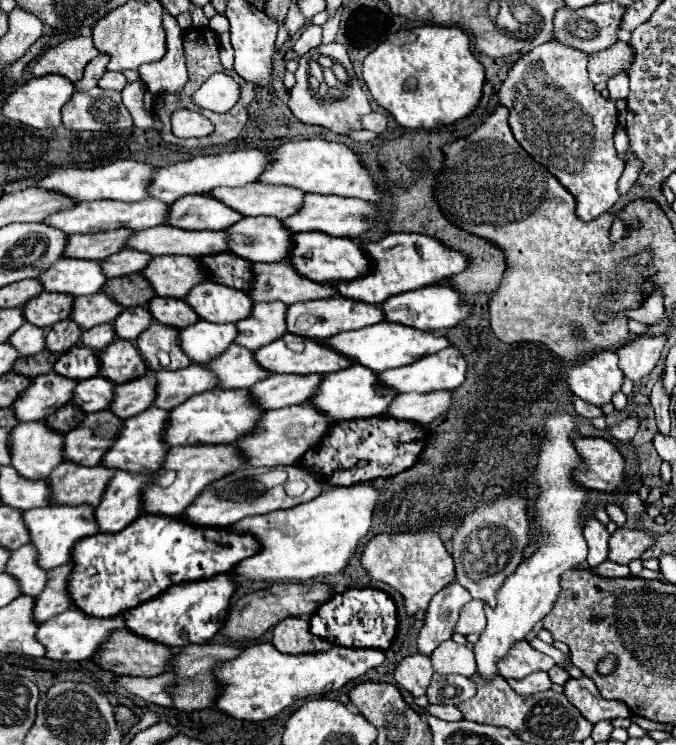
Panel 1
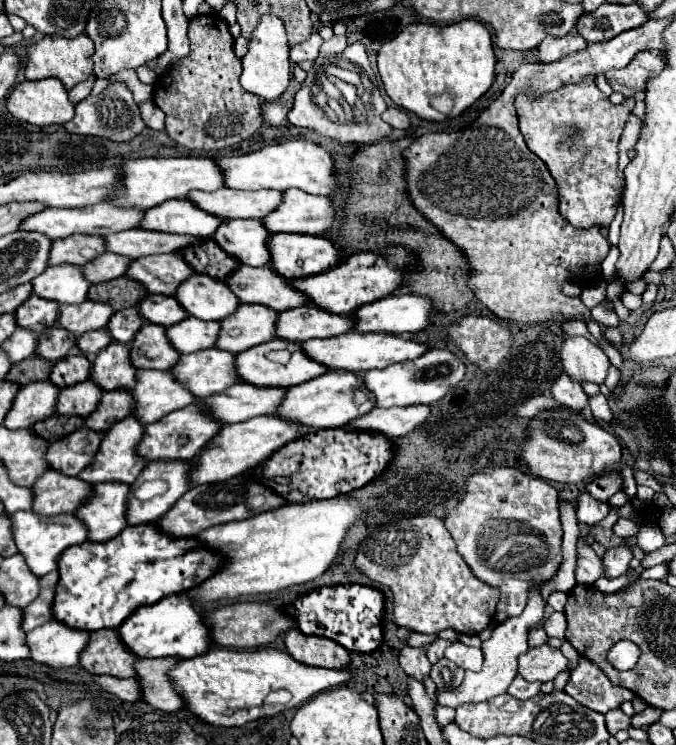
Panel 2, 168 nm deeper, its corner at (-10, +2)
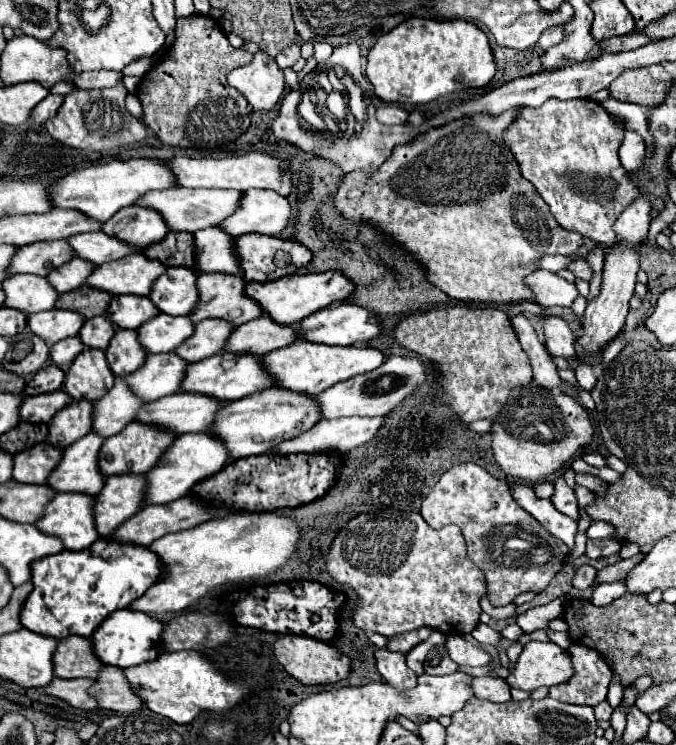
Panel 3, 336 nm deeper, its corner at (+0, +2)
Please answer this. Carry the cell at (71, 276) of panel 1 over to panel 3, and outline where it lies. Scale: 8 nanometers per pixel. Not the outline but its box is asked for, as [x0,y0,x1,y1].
[2,274,58,314]

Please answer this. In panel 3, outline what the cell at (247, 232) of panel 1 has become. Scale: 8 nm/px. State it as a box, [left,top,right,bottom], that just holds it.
[194,226,240,274]

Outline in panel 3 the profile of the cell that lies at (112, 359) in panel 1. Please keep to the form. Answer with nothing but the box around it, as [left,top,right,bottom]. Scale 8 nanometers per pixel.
[64,350,114,400]

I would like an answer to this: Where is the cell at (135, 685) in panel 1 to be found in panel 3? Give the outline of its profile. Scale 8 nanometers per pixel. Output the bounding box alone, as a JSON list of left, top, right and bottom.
[44,678,96,710]

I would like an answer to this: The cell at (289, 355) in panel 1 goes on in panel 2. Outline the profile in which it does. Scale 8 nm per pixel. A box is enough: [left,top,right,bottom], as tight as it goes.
[236,338,328,388]

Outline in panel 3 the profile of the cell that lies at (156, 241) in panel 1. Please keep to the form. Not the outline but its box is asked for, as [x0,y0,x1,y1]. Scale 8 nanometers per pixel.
[68,230,134,266]

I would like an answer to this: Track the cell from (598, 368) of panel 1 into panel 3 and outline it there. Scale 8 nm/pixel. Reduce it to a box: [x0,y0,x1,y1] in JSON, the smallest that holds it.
[544,316,574,358]

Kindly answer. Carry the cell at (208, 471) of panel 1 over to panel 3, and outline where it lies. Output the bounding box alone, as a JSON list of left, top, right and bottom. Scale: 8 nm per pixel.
[94,474,144,536]

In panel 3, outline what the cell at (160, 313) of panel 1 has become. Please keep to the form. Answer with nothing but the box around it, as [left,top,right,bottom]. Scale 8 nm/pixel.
[106,296,156,330]

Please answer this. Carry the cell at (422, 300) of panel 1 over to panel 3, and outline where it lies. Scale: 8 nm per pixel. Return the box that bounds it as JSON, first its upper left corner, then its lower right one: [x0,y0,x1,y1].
[294,302,380,346]

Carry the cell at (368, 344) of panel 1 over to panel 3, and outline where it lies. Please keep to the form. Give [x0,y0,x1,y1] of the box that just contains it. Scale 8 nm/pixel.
[262,340,384,396]

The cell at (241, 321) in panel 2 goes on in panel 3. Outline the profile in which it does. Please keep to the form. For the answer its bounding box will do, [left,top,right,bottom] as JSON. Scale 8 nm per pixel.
[174,318,232,362]

